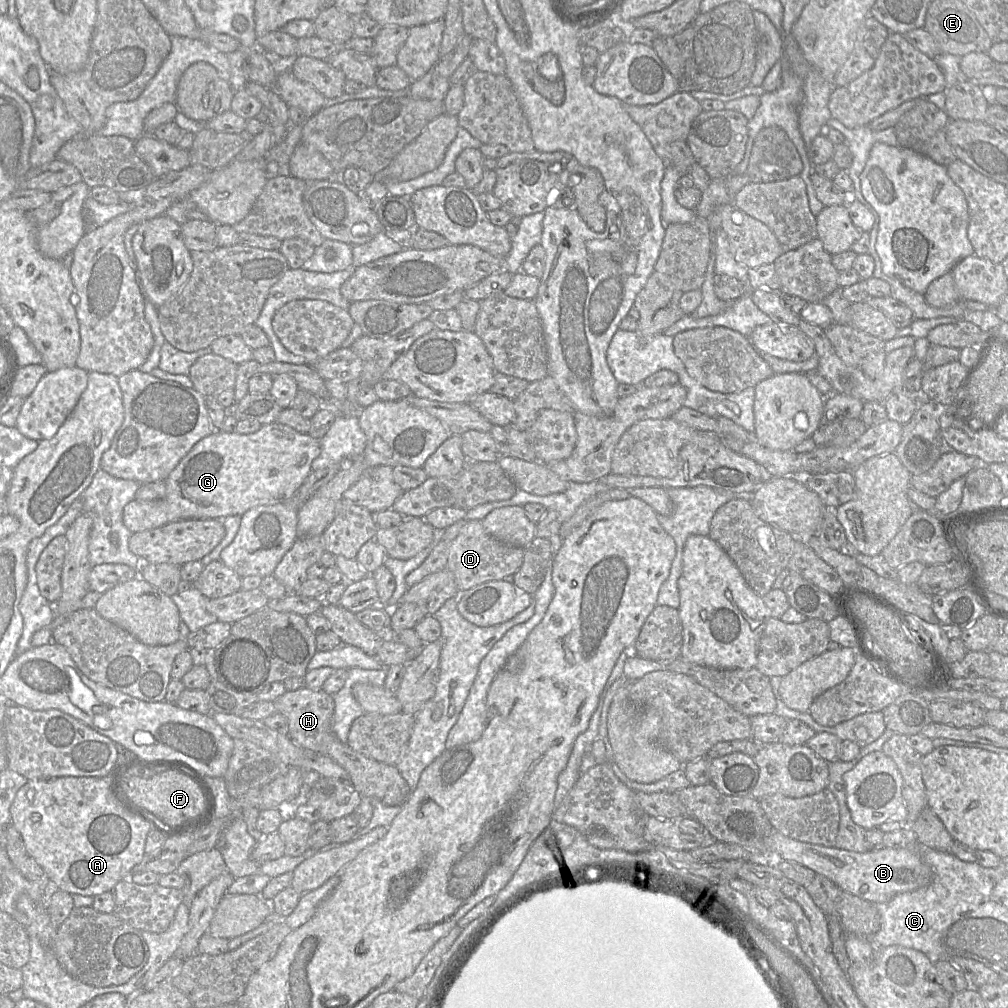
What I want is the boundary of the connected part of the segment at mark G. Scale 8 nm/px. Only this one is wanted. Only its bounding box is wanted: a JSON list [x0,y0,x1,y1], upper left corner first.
[123,422,320,533]

